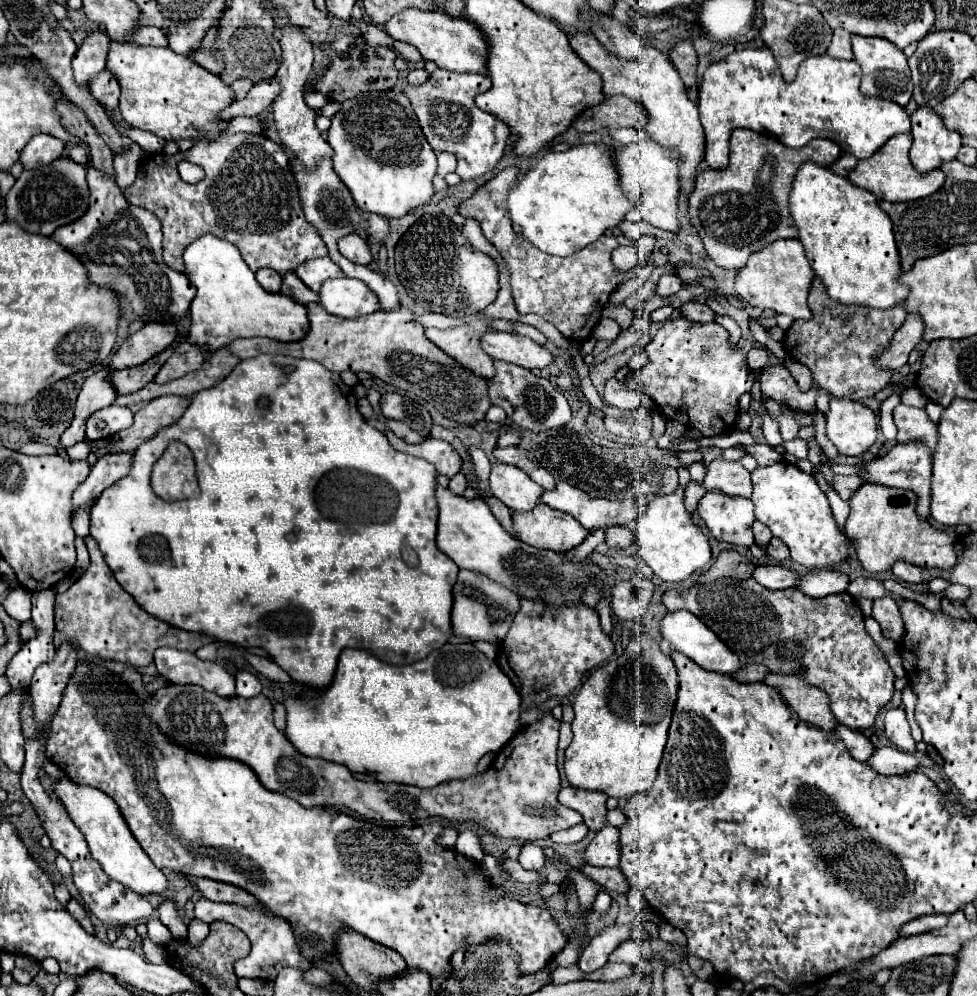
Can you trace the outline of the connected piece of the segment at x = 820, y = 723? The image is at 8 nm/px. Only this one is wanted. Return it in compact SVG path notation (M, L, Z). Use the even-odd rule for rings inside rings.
M766 674L762 682L778 688L786 704L798 714L800 720L826 732L832 732L836 728L836 720L828 708L828 696L822 690L808 686L798 676Z

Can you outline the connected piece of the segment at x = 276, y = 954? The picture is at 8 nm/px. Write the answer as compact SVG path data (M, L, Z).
M200 898L194 904L194 914L198 920L212 924L216 920L234 924L236 928L240 928L252 942L252 952L246 958L240 958L234 964L236 976L238 978L262 978L262 980L276 980L280 968L284 966L296 966L300 970L308 970L312 966L312 962L304 960L298 952L298 946L294 942L294 934L292 928L288 926L288 922L284 918L278 916L266 916L262 910L254 910L254 908L244 908L238 904L216 904L212 900Z

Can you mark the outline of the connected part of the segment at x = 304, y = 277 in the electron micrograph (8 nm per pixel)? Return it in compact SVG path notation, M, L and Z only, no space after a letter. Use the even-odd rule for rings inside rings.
M314 258L314 260L306 260L304 264L300 264L296 270L296 276L314 292L320 290L320 284L328 278L342 278L342 270L328 258Z

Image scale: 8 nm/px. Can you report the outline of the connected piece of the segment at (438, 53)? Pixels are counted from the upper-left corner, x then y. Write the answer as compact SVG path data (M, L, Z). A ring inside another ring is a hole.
M408 8L408 10L392 16L392 20L384 24L384 30L394 40L400 40L400 42L406 42L406 44L412 44L414 48L418 48L418 52L422 54L424 60L432 60L440 68L454 70L454 72L486 74L484 36L480 34L480 30L474 24L464 22L462 18L444 16L440 12L424 12L424 10Z

